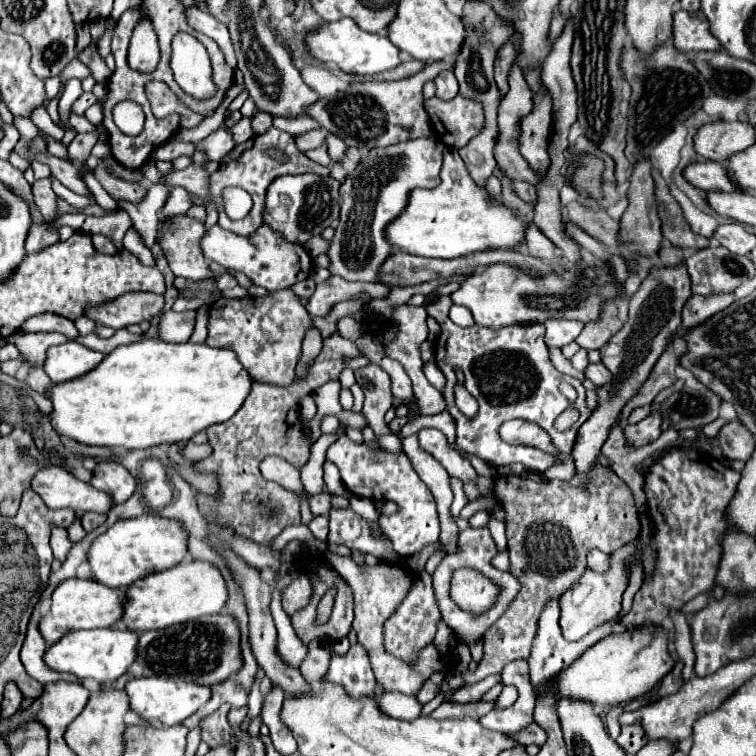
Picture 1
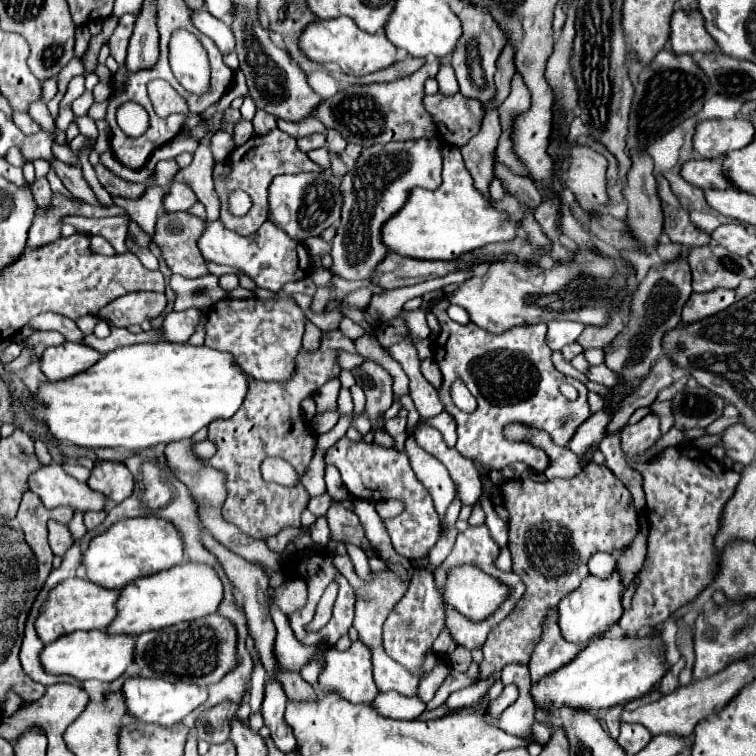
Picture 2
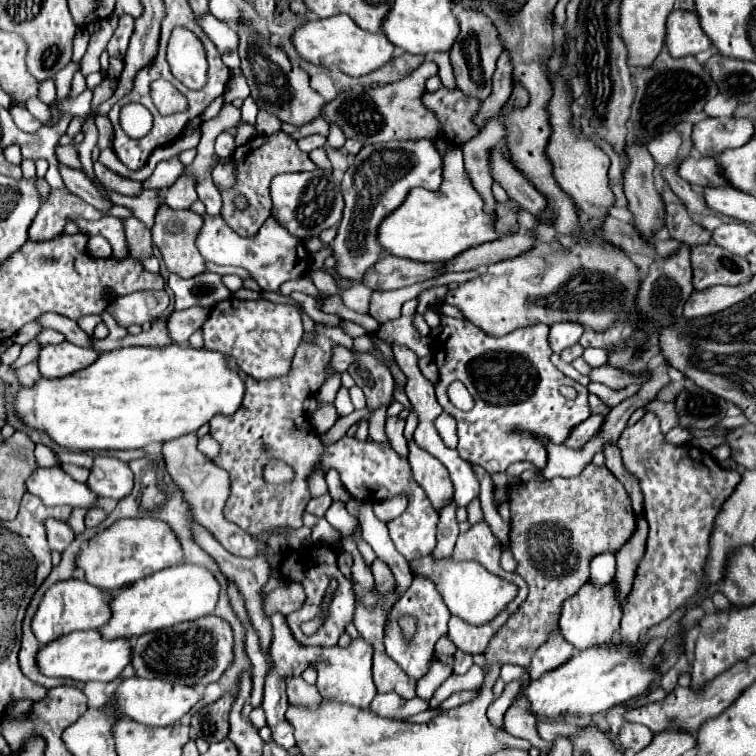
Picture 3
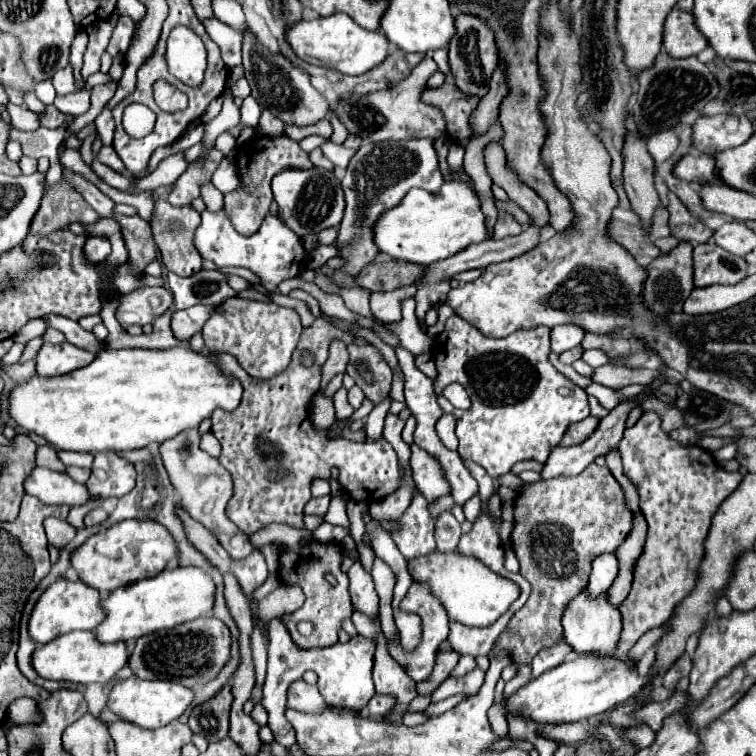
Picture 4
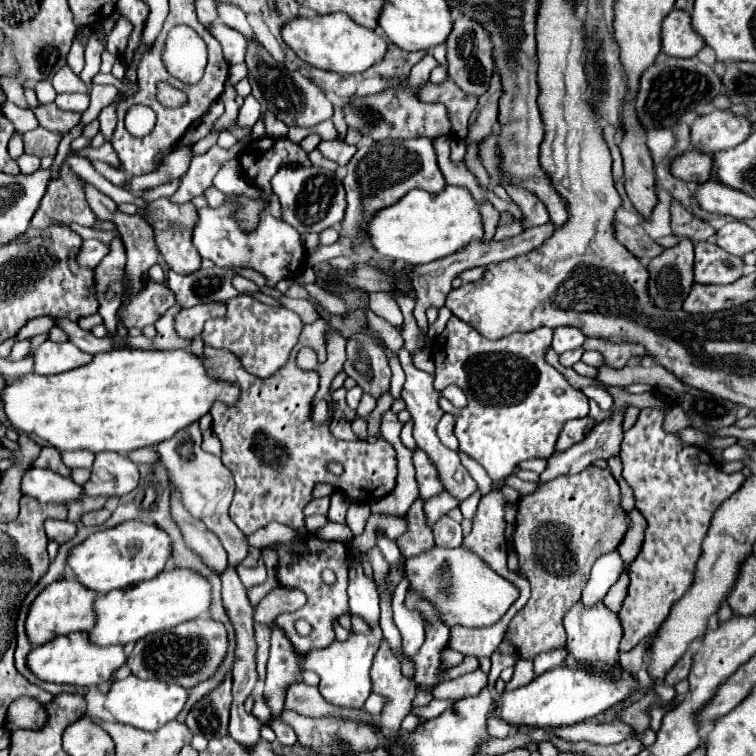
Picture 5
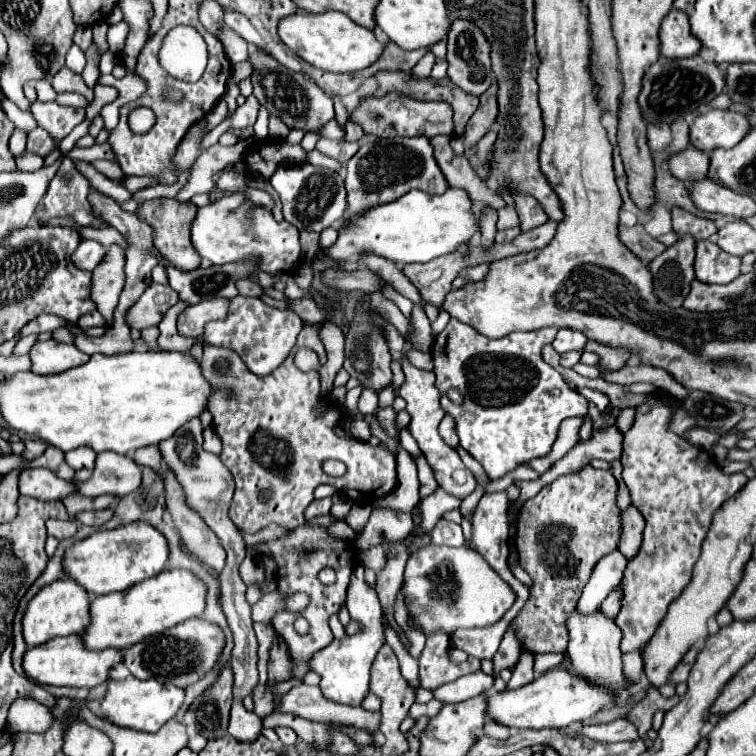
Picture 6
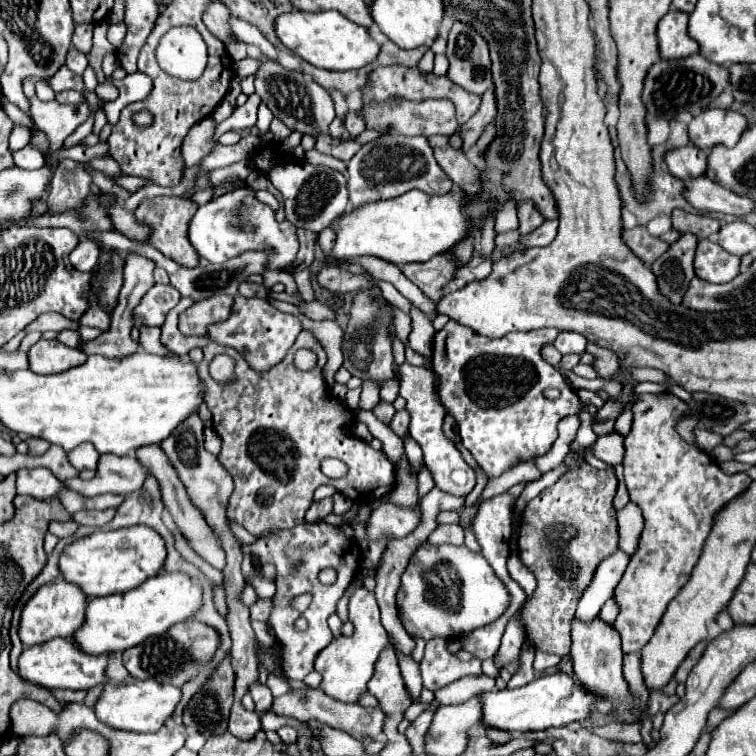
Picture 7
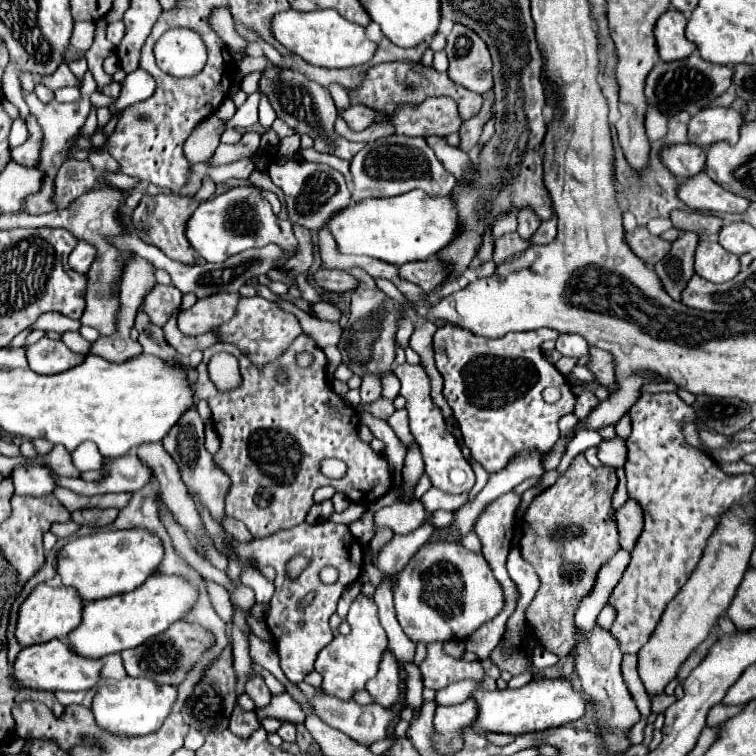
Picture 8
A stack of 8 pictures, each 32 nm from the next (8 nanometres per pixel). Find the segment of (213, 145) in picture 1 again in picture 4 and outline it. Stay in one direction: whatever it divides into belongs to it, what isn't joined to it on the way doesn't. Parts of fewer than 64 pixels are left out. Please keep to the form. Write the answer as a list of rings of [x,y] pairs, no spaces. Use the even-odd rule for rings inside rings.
[[[222,132],[218,138],[216,138],[216,148],[222,150],[224,154],[228,154],[230,150],[234,150],[236,146],[236,138],[230,134],[230,132]]]

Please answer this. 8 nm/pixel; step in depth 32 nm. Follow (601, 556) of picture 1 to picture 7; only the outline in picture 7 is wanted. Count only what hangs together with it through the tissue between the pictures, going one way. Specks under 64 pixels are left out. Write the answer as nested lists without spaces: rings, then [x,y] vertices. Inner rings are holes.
[[[618,549],[608,560],[604,560],[598,566],[592,584],[588,586],[588,590],[584,592],[584,596],[578,602],[578,610],[576,610],[578,620],[584,620],[588,624],[588,620],[598,616],[604,602],[614,594],[614,588],[620,582],[620,576],[624,574],[628,560],[630,560],[630,556]]]

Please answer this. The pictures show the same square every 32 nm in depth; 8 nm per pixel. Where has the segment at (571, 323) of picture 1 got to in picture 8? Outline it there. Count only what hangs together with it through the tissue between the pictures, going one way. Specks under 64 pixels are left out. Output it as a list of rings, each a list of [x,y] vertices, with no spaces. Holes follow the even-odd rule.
[[[560,334],[558,340],[556,340],[556,350],[562,354],[562,356],[568,356],[568,358],[582,358],[582,356],[588,356],[588,344],[582,336],[576,336],[576,334]]]

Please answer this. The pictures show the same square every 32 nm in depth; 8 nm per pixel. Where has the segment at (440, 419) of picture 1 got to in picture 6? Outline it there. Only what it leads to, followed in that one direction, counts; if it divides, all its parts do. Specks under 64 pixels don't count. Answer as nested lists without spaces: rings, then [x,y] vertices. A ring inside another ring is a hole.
[[[444,416],[442,424],[440,424],[440,434],[450,446],[454,446],[454,448],[458,446],[458,436],[456,436],[456,430],[454,430],[454,418],[452,416]]]

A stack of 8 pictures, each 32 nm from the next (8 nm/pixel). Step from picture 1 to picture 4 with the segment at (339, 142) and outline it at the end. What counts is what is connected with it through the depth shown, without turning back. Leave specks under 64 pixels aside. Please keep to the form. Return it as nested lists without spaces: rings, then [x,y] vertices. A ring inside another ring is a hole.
[[[334,114],[334,116],[330,116],[330,122],[332,122],[332,128],[334,128],[334,134],[332,134],[332,142],[338,142],[338,144],[342,144],[344,140],[346,140],[346,136],[348,136],[348,132],[346,132],[346,126],[340,122],[340,118]]]

